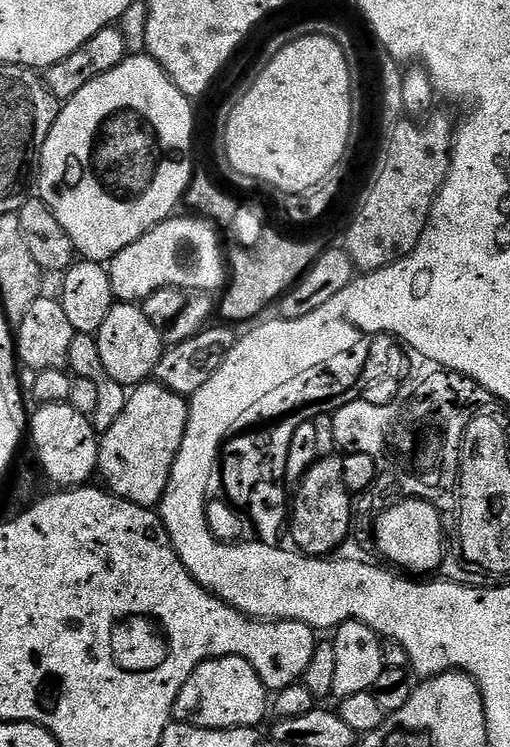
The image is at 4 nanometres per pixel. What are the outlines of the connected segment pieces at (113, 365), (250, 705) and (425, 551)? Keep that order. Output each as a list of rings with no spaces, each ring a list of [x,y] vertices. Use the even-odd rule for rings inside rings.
[[[136,302],[113,303],[110,314],[106,314],[106,322],[102,322],[94,335],[98,342],[98,354],[102,354],[102,366],[106,366],[106,374],[129,390],[145,383],[155,373],[160,356],[166,351],[158,330],[150,326],[150,318],[146,318],[143,307]]]
[[[218,656],[214,660],[204,660],[190,674],[190,678],[186,678],[186,686],[182,686],[182,690],[178,690],[178,698],[174,702],[173,717],[179,723],[193,724],[199,728],[260,728],[263,720],[270,716],[270,690],[262,682],[262,678],[258,678],[258,674],[254,670],[254,666],[250,666],[248,660],[243,660],[241,656]]]
[[[407,497],[395,501],[379,513],[373,528],[373,539],[379,552],[392,563],[412,572],[436,572],[444,561],[443,515],[432,504],[419,498]]]

